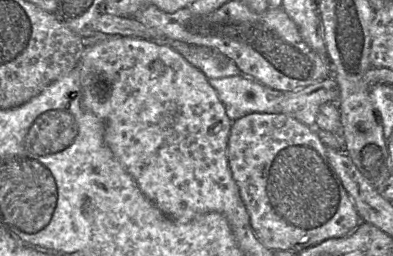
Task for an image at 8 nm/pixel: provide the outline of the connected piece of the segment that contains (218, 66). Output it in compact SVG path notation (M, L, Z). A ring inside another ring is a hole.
M162 40L160 43L180 53L190 64L203 72L209 80L241 74L230 58L214 49L175 40Z

